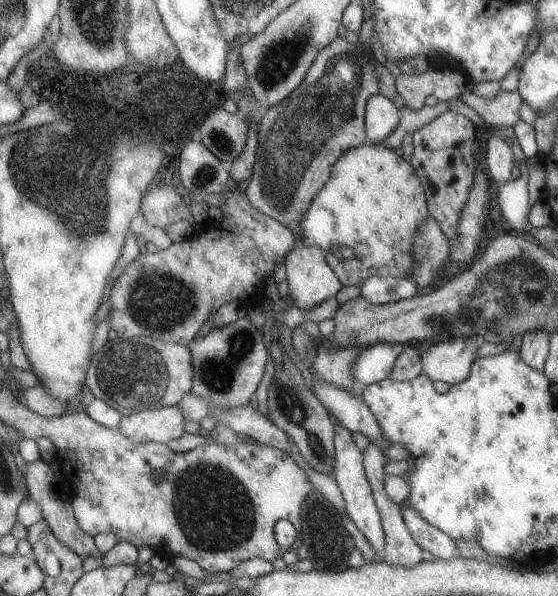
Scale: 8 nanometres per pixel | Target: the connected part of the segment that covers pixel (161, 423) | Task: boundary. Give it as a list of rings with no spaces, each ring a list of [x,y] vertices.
[[[175,404],[134,412],[134,415],[123,417],[117,428],[122,431],[124,437],[130,437],[132,443],[168,444],[186,433],[185,424],[186,419],[182,411]]]

